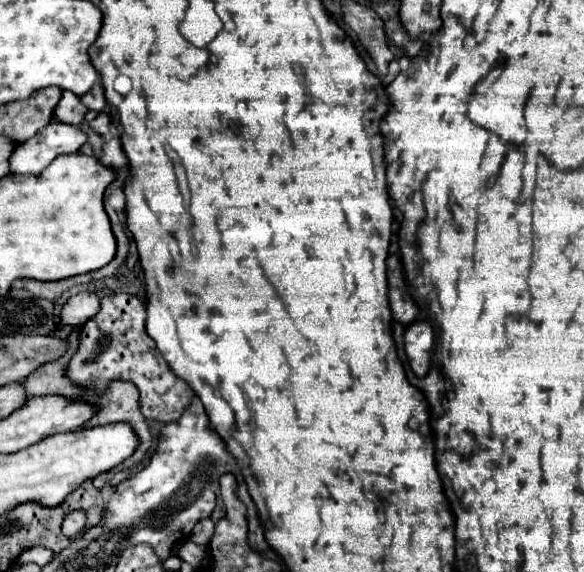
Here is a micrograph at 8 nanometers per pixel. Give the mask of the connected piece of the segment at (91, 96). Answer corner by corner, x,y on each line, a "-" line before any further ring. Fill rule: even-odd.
96,82
86,94
80,96
80,102
84,106
88,106
90,110
96,110
96,112
102,112
106,108
106,100
104,100
104,90
102,90
102,84

